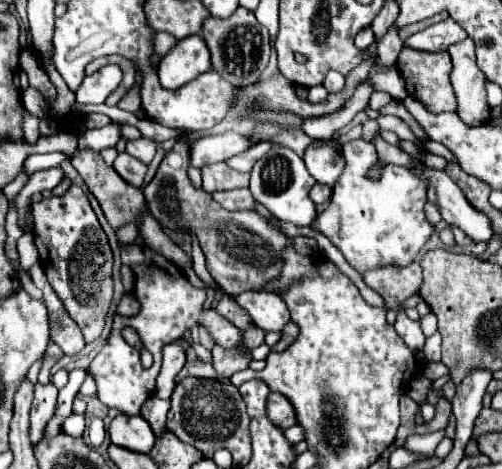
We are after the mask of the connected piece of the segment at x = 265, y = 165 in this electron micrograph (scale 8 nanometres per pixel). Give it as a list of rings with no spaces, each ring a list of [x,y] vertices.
[[[273,146],[261,160],[255,162],[251,170],[251,184],[249,190],[253,198],[263,204],[273,216],[283,222],[291,222],[295,226],[311,226],[317,218],[317,210],[313,200],[309,198],[309,190],[317,180],[309,174],[303,160],[289,148]]]

